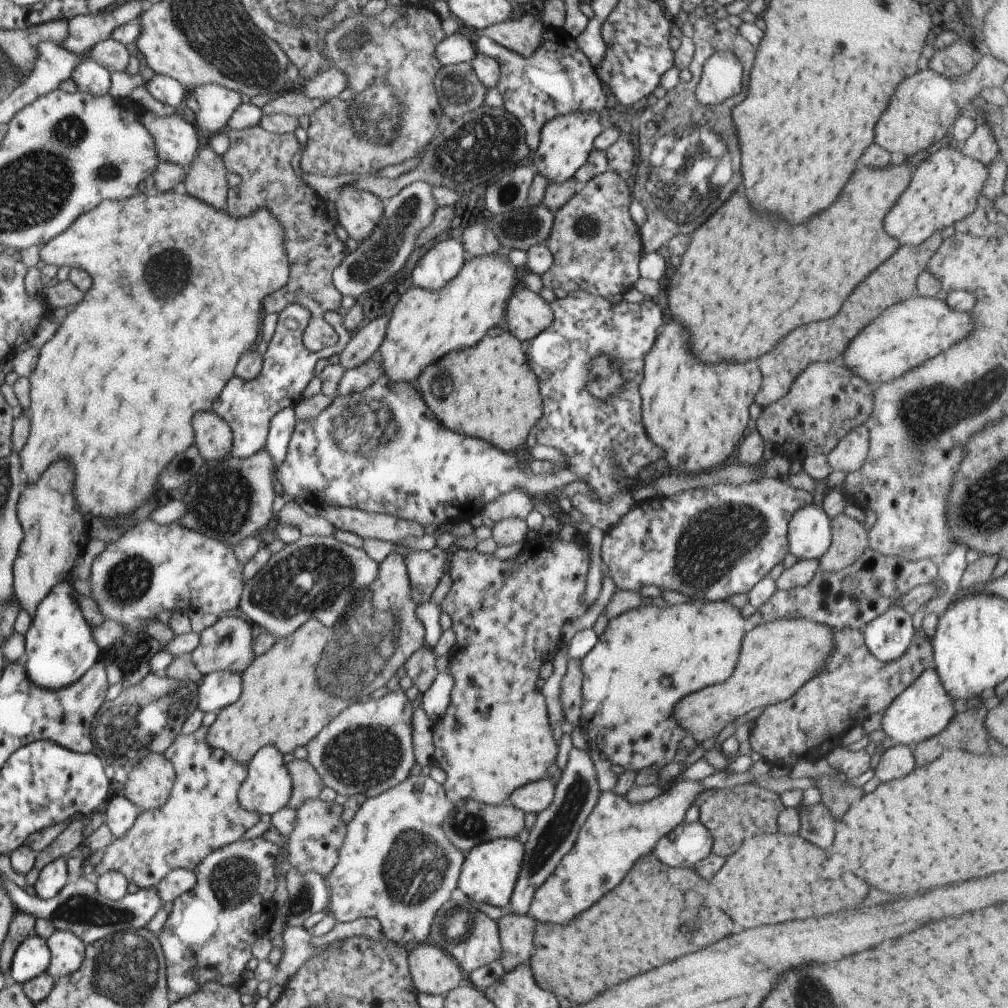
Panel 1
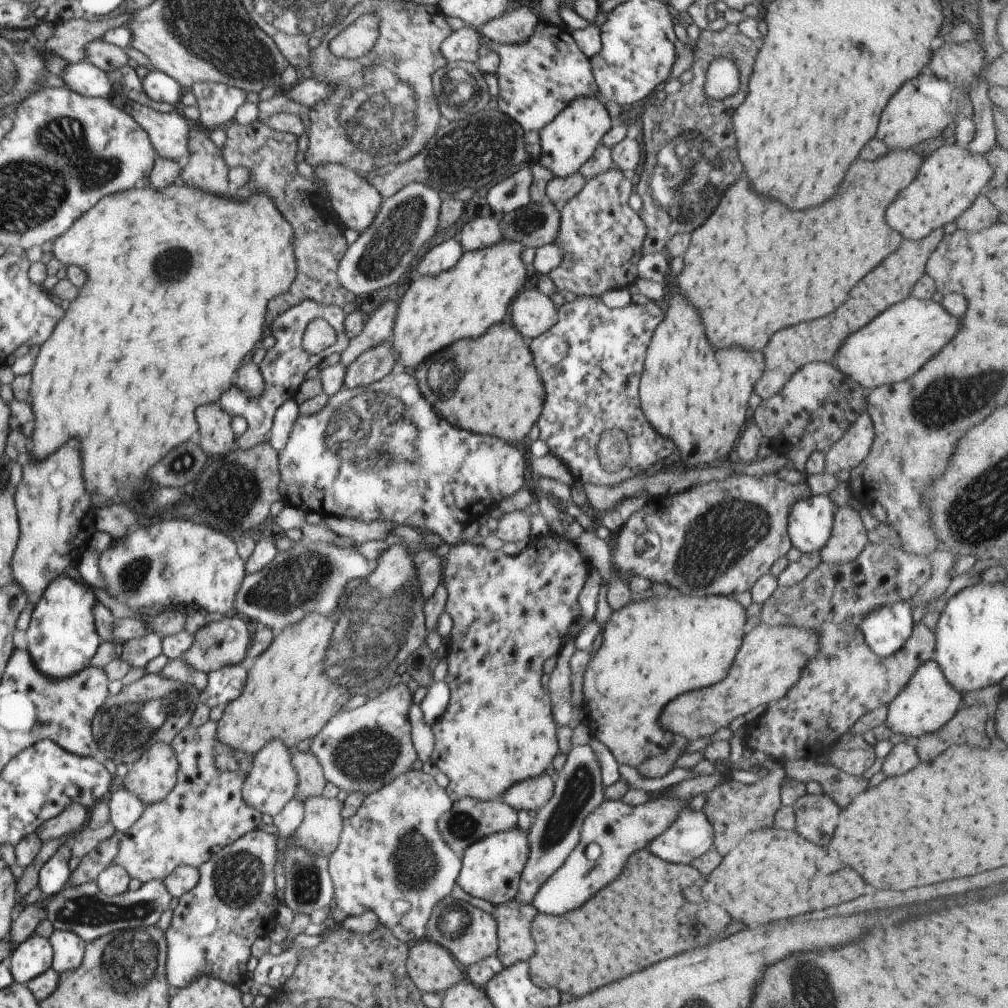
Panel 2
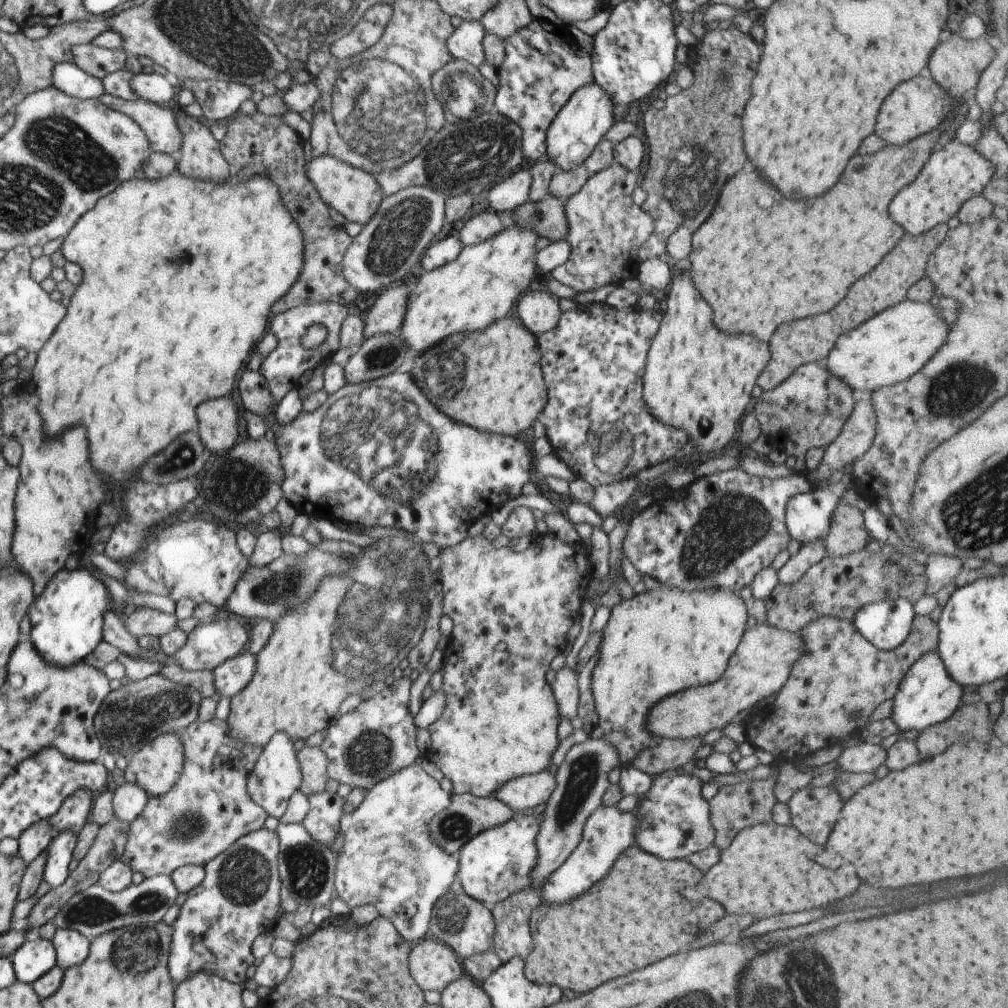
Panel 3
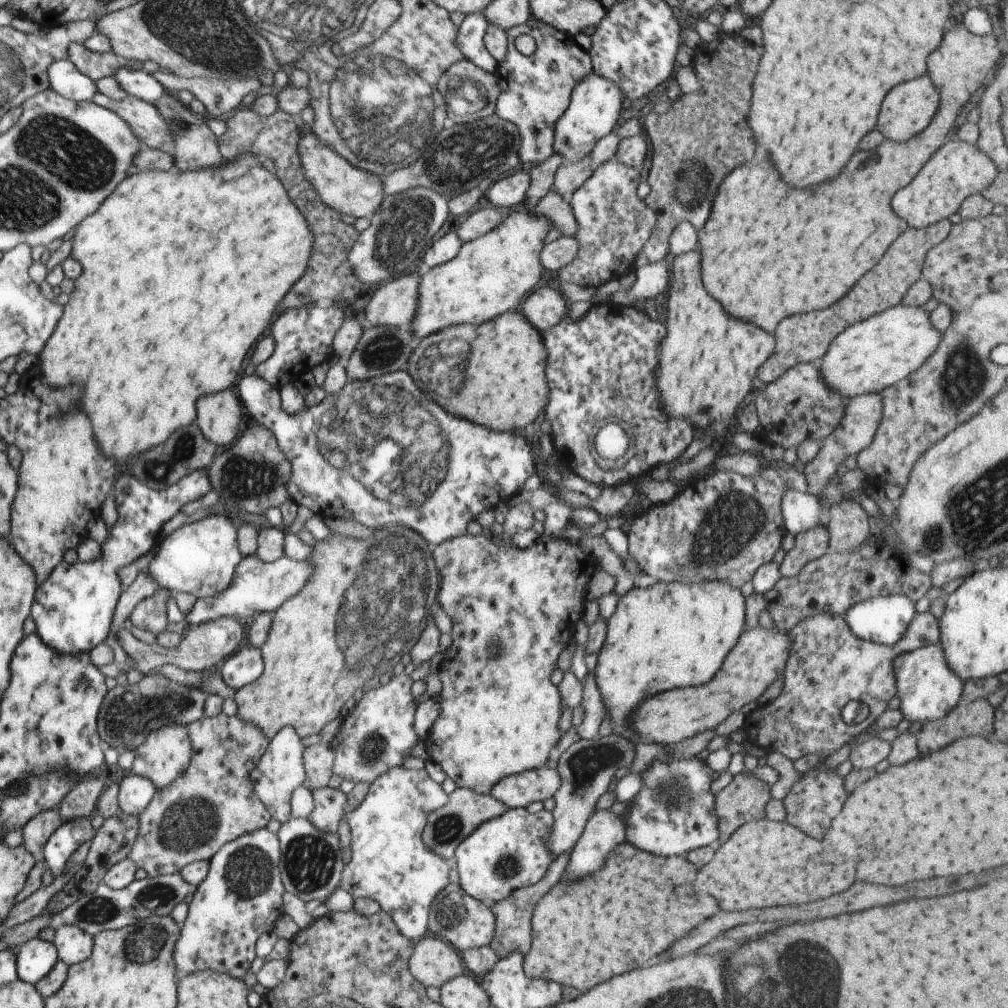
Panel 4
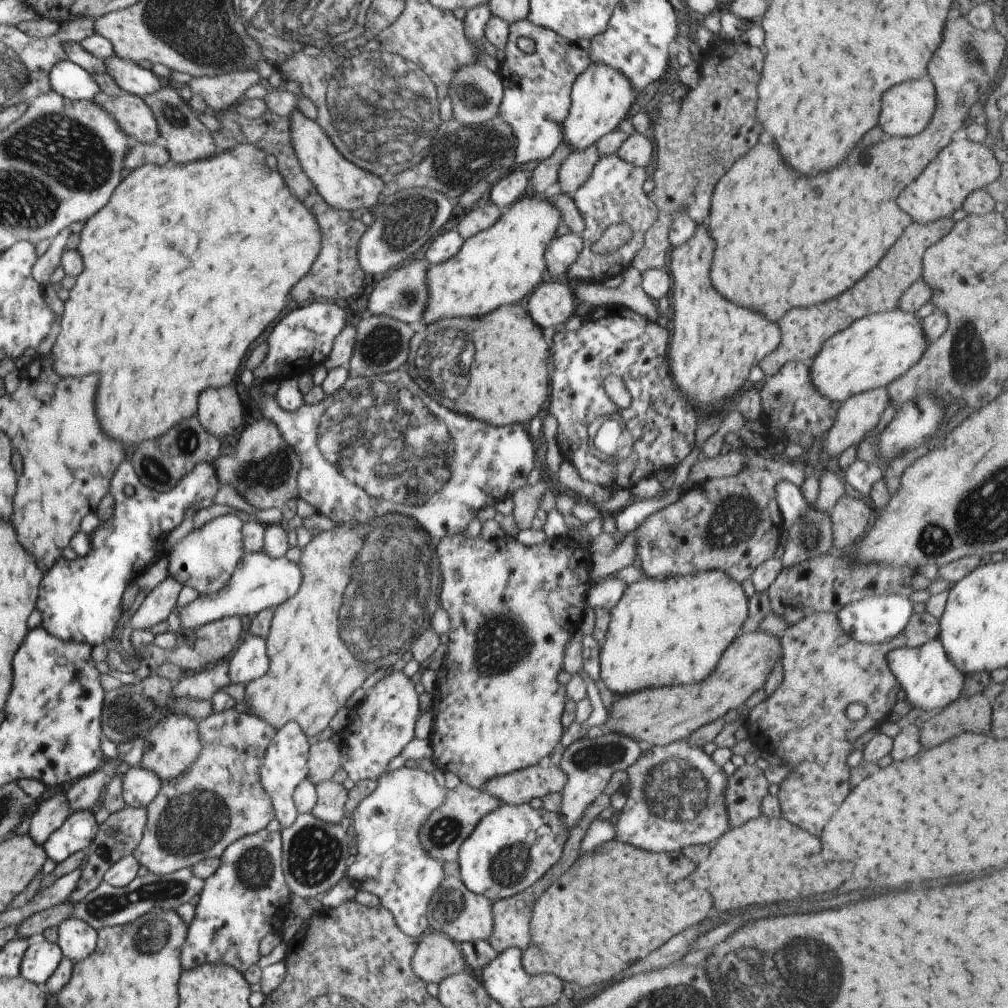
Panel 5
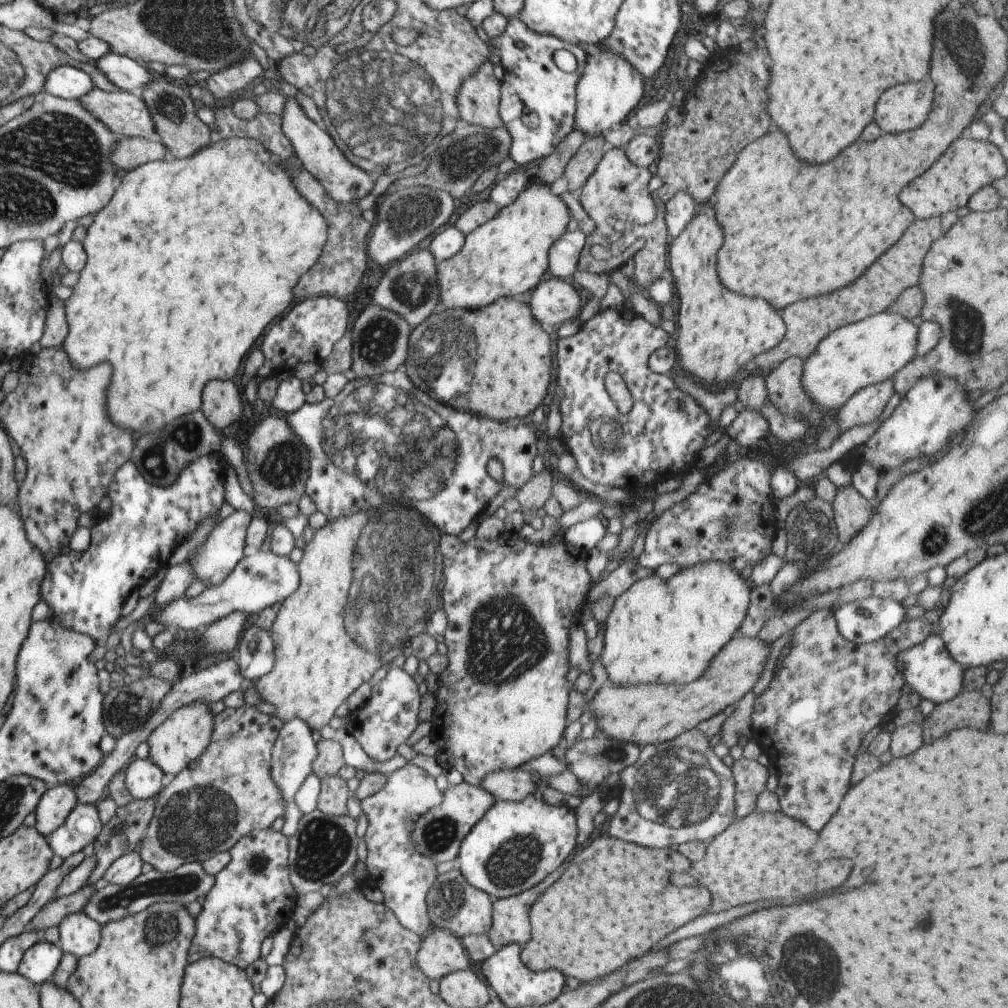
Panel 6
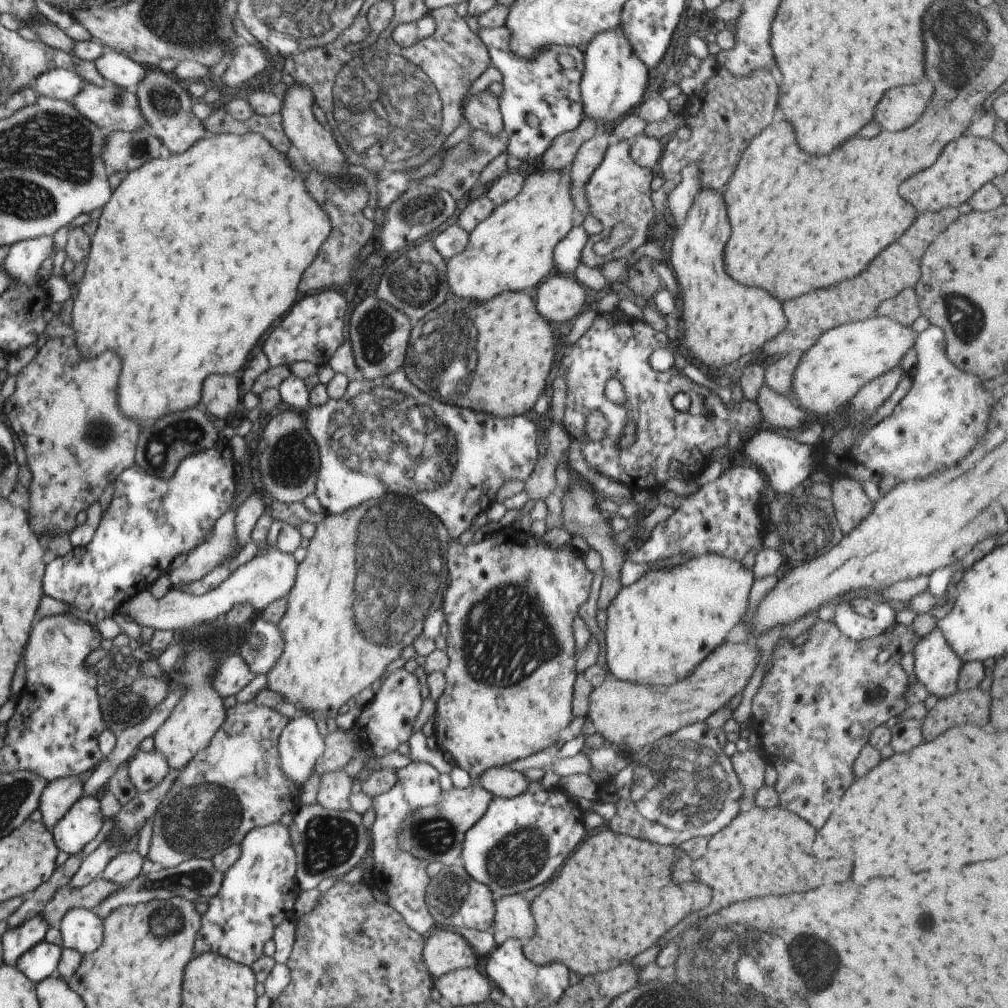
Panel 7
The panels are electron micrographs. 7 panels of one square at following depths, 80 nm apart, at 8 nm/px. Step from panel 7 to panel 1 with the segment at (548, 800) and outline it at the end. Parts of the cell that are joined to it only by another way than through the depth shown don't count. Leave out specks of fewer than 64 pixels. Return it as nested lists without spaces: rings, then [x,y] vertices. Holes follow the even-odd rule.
[[[502,837],[480,843],[466,853],[457,888],[476,902],[485,902],[501,909],[509,907],[524,853],[525,845],[520,843],[518,837]]]

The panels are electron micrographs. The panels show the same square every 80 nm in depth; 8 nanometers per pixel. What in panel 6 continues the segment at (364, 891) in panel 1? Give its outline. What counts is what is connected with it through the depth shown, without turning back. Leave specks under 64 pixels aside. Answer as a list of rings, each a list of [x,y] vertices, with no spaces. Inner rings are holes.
[[[407,763],[392,774],[386,774],[384,788],[360,802],[362,813],[366,814],[368,821],[364,836],[367,858],[363,862],[368,872],[366,876],[376,880],[373,888],[382,892],[384,906],[394,912],[404,928],[420,938],[432,929],[426,897],[438,878],[439,870],[436,871],[434,860],[416,850],[412,830],[422,814],[430,812],[434,805],[440,805],[443,800],[443,793],[438,790],[435,779],[423,769]]]

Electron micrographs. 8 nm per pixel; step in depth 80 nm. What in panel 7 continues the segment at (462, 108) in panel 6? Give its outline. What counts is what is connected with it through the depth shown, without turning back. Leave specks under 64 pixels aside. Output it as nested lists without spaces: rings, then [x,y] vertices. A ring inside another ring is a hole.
[[[488,90],[466,98],[464,118],[475,131],[483,131],[492,136],[503,133],[504,126],[499,98],[490,94]]]

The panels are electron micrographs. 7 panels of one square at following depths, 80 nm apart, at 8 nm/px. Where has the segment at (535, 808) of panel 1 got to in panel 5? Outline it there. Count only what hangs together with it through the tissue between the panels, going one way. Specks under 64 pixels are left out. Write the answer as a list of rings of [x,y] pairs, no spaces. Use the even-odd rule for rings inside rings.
[[[534,765],[495,776],[487,780],[484,790],[502,803],[521,805],[532,798],[542,798],[551,792],[562,792],[567,783],[566,773],[555,765],[543,768]]]

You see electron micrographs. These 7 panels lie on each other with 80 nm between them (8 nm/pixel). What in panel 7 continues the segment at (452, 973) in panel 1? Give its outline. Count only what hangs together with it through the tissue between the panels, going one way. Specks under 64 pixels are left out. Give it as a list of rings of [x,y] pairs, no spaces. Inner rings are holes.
[[[443,926],[435,927],[426,937],[423,959],[434,978],[459,968],[476,967],[478,962],[471,944],[456,930]]]

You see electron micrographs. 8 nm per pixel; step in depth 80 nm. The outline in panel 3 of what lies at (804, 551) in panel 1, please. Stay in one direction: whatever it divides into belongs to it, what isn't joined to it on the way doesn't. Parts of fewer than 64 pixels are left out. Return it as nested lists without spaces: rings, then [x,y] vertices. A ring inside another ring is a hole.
[[[853,474],[845,475],[843,479],[835,484],[828,485],[822,489],[813,488],[804,493],[797,494],[788,500],[785,508],[785,523],[792,539],[796,539],[802,545],[812,541],[824,540],[829,531],[832,513],[840,503],[840,497],[852,486]]]

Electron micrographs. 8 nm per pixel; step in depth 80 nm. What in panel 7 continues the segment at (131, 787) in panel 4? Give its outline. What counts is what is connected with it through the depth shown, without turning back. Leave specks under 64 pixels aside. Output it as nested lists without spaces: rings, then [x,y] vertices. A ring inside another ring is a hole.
[[[138,748],[128,763],[130,782],[136,786],[138,793],[156,788],[171,771],[166,758],[154,748],[148,752]]]

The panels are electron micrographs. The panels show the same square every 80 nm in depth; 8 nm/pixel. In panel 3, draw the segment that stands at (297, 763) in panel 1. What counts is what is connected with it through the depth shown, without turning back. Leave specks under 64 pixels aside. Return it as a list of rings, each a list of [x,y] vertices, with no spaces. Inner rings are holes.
[[[306,745],[297,752],[298,762],[303,774],[299,789],[307,796],[322,792],[326,788],[328,759],[319,746]]]

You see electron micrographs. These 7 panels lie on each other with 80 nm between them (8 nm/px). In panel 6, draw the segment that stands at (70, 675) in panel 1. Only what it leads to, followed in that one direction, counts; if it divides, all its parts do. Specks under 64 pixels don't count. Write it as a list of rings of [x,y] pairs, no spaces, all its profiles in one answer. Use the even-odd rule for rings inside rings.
[[[221,452],[201,456],[180,469],[176,482],[162,488],[144,480],[132,462],[120,466],[107,494],[112,499],[108,516],[99,517],[91,530],[91,544],[86,552],[60,554],[47,563],[46,574],[41,583],[41,600],[52,610],[50,620],[72,632],[88,634],[96,644],[105,644],[113,626],[120,619],[124,601],[134,589],[139,589],[153,578],[159,570],[168,566],[168,559],[175,548],[188,542],[190,533],[205,517],[212,518],[225,502],[225,488],[232,484],[227,474],[227,463]]]

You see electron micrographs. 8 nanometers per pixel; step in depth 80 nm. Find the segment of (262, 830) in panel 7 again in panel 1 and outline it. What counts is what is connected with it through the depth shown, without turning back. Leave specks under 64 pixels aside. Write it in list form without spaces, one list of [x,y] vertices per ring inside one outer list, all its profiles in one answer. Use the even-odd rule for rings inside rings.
[[[259,836],[223,846],[210,853],[195,868],[197,881],[194,888],[173,900],[172,912],[165,926],[157,934],[167,964],[167,984],[171,996],[174,994],[176,998],[182,998],[191,995],[210,981],[241,986],[242,972],[247,969],[248,961],[253,958],[253,944],[267,932],[278,909],[273,896],[277,885],[274,864],[278,852],[278,845]]]

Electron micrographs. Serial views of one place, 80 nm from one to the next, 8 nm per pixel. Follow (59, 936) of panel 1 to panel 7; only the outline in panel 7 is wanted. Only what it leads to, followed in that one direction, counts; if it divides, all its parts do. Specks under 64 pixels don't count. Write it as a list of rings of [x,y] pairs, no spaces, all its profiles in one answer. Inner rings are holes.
[[[82,907],[71,908],[62,917],[59,924],[63,946],[80,952],[82,956],[94,952],[103,943],[103,920],[94,912],[93,909]]]

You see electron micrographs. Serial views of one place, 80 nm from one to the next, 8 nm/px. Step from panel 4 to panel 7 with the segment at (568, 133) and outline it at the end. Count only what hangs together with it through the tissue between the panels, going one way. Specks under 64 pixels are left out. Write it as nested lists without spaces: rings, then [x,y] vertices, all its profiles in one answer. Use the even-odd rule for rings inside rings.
[[[620,27],[610,32],[594,36],[584,53],[585,70],[580,80],[580,102],[584,118],[596,120],[599,125],[618,120],[638,108],[647,97],[649,70],[634,54],[630,42],[622,34]]]

